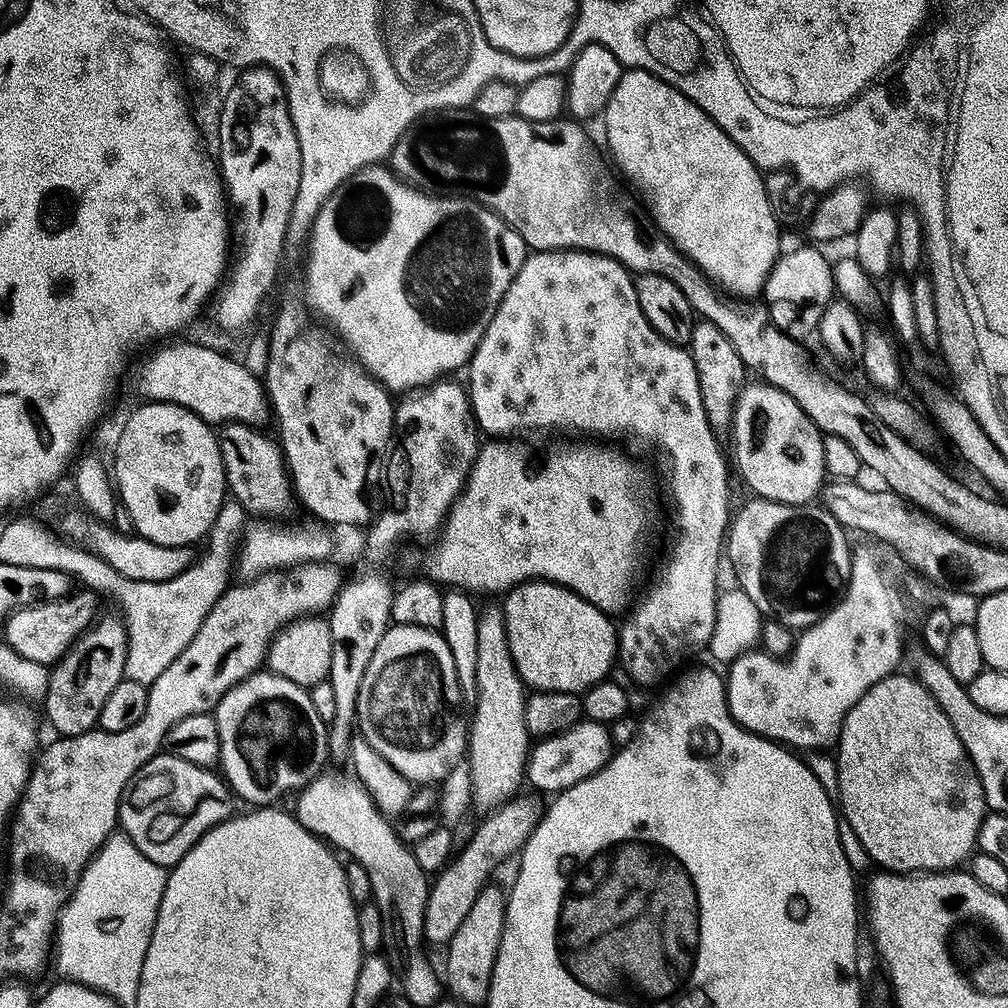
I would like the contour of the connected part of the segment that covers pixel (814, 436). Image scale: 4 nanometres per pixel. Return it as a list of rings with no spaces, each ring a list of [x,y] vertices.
[[[755,383],[744,386],[733,412],[730,435],[736,466],[759,499],[794,506],[811,503],[826,482],[823,433],[785,391]]]

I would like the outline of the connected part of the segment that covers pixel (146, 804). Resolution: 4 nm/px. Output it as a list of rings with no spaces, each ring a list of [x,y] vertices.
[[[157,754],[153,760],[142,765],[138,770],[138,774],[134,774],[134,778],[130,778],[130,782],[122,794],[122,798],[120,799],[120,818],[118,821],[119,831],[123,835],[128,836],[130,842],[134,842],[134,846],[138,846],[138,850],[142,850],[142,854],[146,854],[146,858],[150,858],[150,862],[158,862],[164,868],[171,869],[172,865],[179,862],[211,828],[218,826],[224,820],[231,820],[234,815],[234,809],[232,809],[232,800],[234,801],[233,791],[217,773],[216,777],[212,771],[211,767],[199,768],[197,764],[191,764],[171,754]]]

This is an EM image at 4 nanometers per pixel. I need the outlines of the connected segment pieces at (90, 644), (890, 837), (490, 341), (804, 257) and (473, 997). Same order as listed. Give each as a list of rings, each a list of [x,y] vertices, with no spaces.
[[[104,616],[100,620],[99,617],[87,632],[76,637],[63,658],[51,665],[42,705],[53,730],[60,736],[77,736],[93,731],[100,723],[100,711],[106,704],[106,698],[110,698],[114,686],[125,679],[128,632],[125,621],[115,618]]]
[[[893,674],[887,676],[878,681],[874,686],[870,686],[870,690],[866,690],[866,692],[862,694],[862,698],[858,698],[858,702],[854,702],[854,706],[846,714],[844,725],[840,731],[838,747],[834,752],[837,764],[838,790],[840,791],[838,812],[841,817],[847,820],[855,834],[858,834],[858,839],[862,842],[862,846],[865,847],[866,854],[869,855],[871,863],[879,866],[881,869],[905,874],[956,870],[959,869],[978,848],[976,843],[978,830],[982,826],[986,815],[982,782],[978,778],[978,774],[974,770],[974,766],[970,762],[970,758],[966,754],[966,750],[958,738],[954,726],[950,726],[950,718],[946,718],[946,714],[938,706],[936,699],[921,686],[915,675],[900,675],[901,674]]]
[[[575,250],[532,252],[518,270],[516,277],[510,282],[490,326],[486,326],[486,334],[482,334],[476,352],[467,365],[467,372],[466,391],[475,427],[481,433],[489,432],[487,434],[489,437],[528,438],[524,436],[544,436],[547,432],[577,432],[580,435],[577,437],[580,438],[629,436],[634,443],[641,444],[644,448],[653,448],[660,455],[660,464],[664,467],[665,478],[668,479],[668,492],[672,495],[672,541],[668,544],[668,553],[665,554],[660,569],[652,576],[652,588],[646,589],[644,597],[640,601],[637,599],[631,605],[630,611],[623,617],[625,618],[624,625],[622,623],[619,625],[618,664],[619,667],[624,667],[625,674],[636,684],[656,684],[664,679],[667,681],[681,667],[679,664],[683,660],[690,659],[695,652],[704,652],[711,642],[718,597],[716,571],[720,568],[720,560],[722,564],[722,549],[726,544],[726,533],[730,523],[728,466],[724,462],[723,454],[720,453],[720,444],[716,441],[719,440],[717,433],[713,432],[710,422],[707,421],[706,411],[703,410],[702,395],[698,388],[698,375],[689,349],[678,344],[671,344],[669,340],[662,338],[662,334],[658,334],[658,330],[654,330],[654,326],[650,326],[650,322],[646,322],[646,314],[642,314],[642,306],[638,306],[633,273],[621,266],[614,258],[600,256],[596,252]]]
[[[808,247],[812,248],[796,248],[793,252],[785,251],[770,270],[762,293],[762,303],[767,308],[768,317],[774,322],[774,326],[778,326],[778,330],[782,330],[788,337],[797,342],[804,342],[804,339],[811,332],[813,335],[819,329],[822,322],[822,314],[826,310],[826,306],[831,304],[836,296],[836,287],[834,286],[834,278],[832,277],[833,261],[831,259],[827,260],[816,249],[819,247]]]
[[[490,882],[480,891],[478,898],[474,898],[474,906],[470,906],[470,914],[466,914],[462,926],[454,930],[454,938],[450,938],[446,946],[448,952],[448,961],[444,964],[445,970],[448,971],[446,988],[461,1005],[483,1005],[488,999],[494,974],[494,962],[498,958],[498,946],[502,942],[507,909],[508,898],[505,889],[500,889],[496,882]]]

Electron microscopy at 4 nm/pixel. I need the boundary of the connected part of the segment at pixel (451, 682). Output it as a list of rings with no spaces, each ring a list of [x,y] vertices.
[[[398,624],[389,627],[386,634],[382,634],[382,642],[378,642],[378,650],[374,650],[374,658],[370,658],[370,666],[366,666],[366,674],[362,674],[361,688],[357,692],[356,723],[359,733],[364,740],[398,770],[414,786],[436,786],[445,780],[454,768],[465,759],[468,751],[468,729],[469,721],[466,719],[466,708],[460,705],[462,693],[458,686],[458,674],[454,670],[454,654],[450,654],[450,646],[446,646],[443,635],[437,629],[423,628],[417,624]]]

